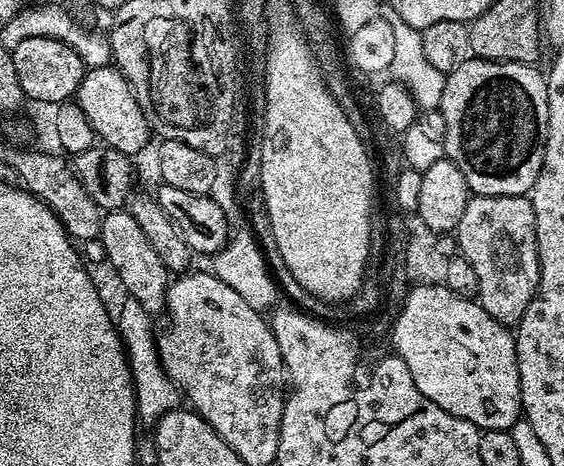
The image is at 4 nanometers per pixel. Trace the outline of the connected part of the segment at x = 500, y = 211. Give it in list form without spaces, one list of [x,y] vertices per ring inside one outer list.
[[[469,196],[466,211],[462,211],[462,219],[456,224],[455,237],[460,244],[459,252],[478,274],[480,305],[494,320],[515,326],[536,298],[540,282],[540,252],[531,200],[527,196]]]

